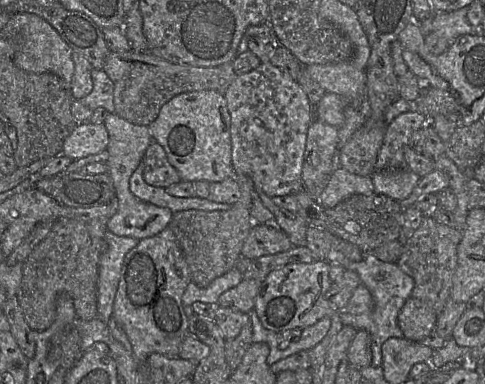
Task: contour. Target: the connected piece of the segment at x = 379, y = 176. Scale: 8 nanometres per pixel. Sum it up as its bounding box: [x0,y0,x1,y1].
[372,168,421,201]

